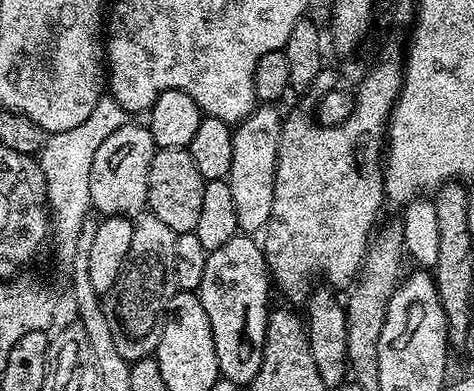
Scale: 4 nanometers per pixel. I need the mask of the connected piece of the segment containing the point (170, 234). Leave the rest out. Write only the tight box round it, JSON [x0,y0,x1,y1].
[102,213,178,361]

